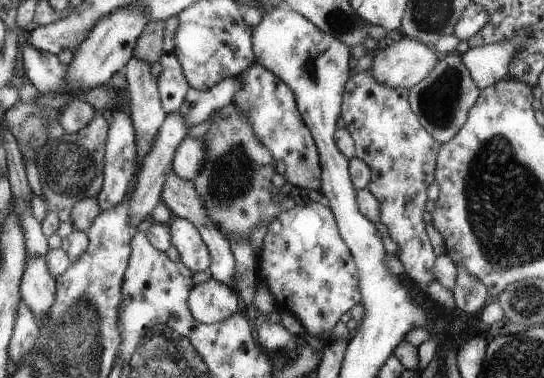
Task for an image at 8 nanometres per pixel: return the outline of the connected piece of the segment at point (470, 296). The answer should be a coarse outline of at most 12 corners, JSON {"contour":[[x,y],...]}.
{"contour":[[457,265],[456,307],[475,314],[490,299],[476,276]]}

